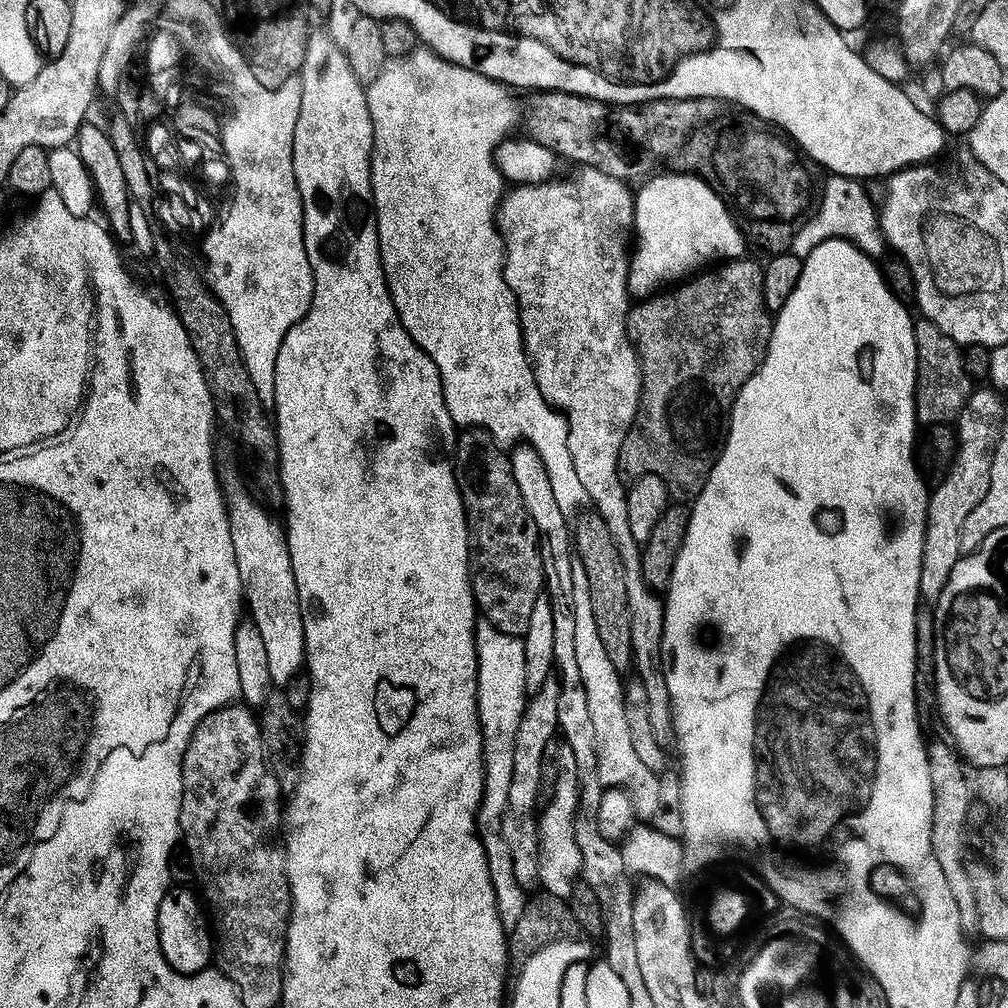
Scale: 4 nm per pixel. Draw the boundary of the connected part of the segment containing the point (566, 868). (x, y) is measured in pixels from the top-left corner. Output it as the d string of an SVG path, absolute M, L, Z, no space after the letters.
M575 771L564 772L556 780L556 793L548 804L548 813L539 817L539 883L543 891L556 896L567 897L571 890L571 880L581 875L584 867L585 849L580 849L580 780Z

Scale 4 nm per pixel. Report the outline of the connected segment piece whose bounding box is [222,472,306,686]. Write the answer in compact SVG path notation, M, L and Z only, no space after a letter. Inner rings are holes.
M236 472L223 473L222 487L228 506L228 521L230 522L230 542L234 546L234 558L240 575L242 600L246 605L247 615L258 626L258 635L266 645L266 655L270 666L270 678L273 685L286 686L305 667L304 658L304 627L300 613L298 586L294 578L294 570L288 553L288 538L281 521L271 516L254 497L248 493L244 480Z

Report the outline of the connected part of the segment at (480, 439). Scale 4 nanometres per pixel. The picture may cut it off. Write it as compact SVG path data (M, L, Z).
M464 430L457 435L455 447L456 485L464 503L464 517L468 520L468 571L472 578L472 596L483 619L502 630L502 634L523 638L526 626L530 626L534 602L538 602L546 588L546 556L542 551L542 537L529 526L528 512L524 508L518 482L514 480L509 453L492 439L492 435L483 430Z

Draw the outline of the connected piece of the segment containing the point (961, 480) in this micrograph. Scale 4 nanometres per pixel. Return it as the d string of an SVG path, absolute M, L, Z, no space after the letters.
M991 386L977 387L960 411L959 420L955 421L956 457L948 467L948 473L939 481L937 488L931 489L928 498L928 517L926 518L926 538L922 550L922 574L920 575L920 599L924 602L935 602L942 594L946 582L950 578L950 570L960 561L962 555L962 530L966 522L966 514L986 498L986 490L990 486L990 466L992 451L996 449L996 440L1000 436L1000 423L1006 419L1004 404L1000 401L1001 393Z

